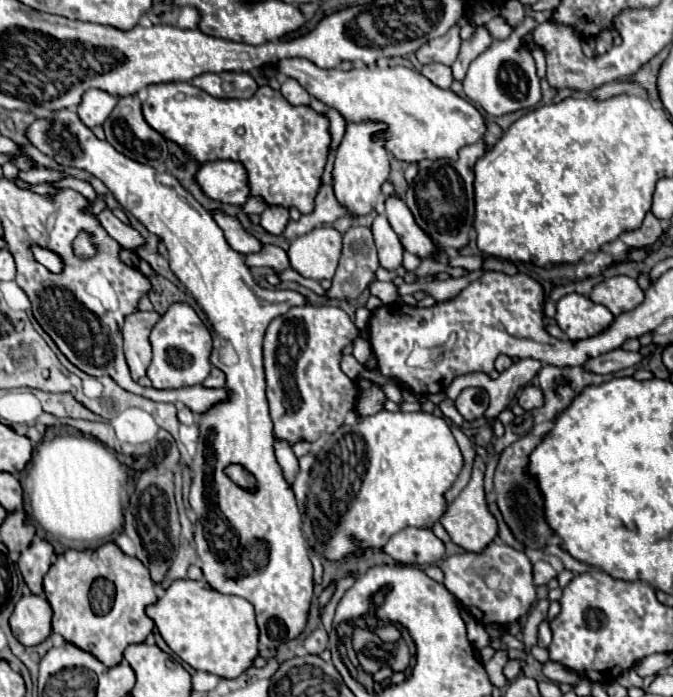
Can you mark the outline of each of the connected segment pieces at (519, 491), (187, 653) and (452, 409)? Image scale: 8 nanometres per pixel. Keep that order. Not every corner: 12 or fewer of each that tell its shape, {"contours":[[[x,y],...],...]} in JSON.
{"contours":[[[527,433],[501,453],[497,507],[525,551],[555,537],[543,493],[527,471],[543,435]],[[177,579],[147,607],[193,669],[239,677],[257,657],[253,605]],[[447,398],[438,406],[445,418],[454,425],[463,425],[464,419],[454,401]]]}

